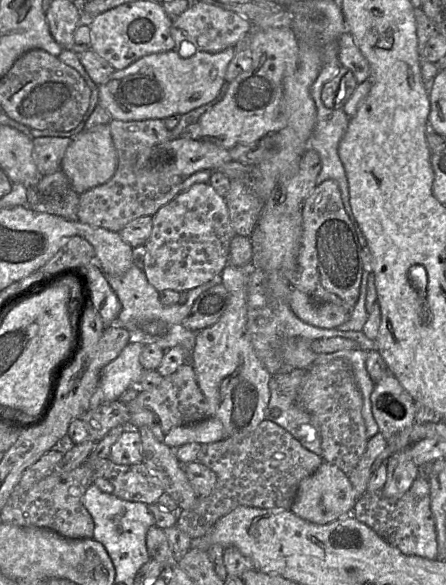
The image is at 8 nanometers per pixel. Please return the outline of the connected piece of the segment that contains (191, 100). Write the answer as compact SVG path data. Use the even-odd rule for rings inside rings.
M227 48L219 53L197 51L190 57L181 57L175 51L149 54L122 70L115 70L99 87L99 103L112 119L120 121L141 121L165 119L173 115L186 114L215 100L226 83L226 71L235 54L235 48Z

